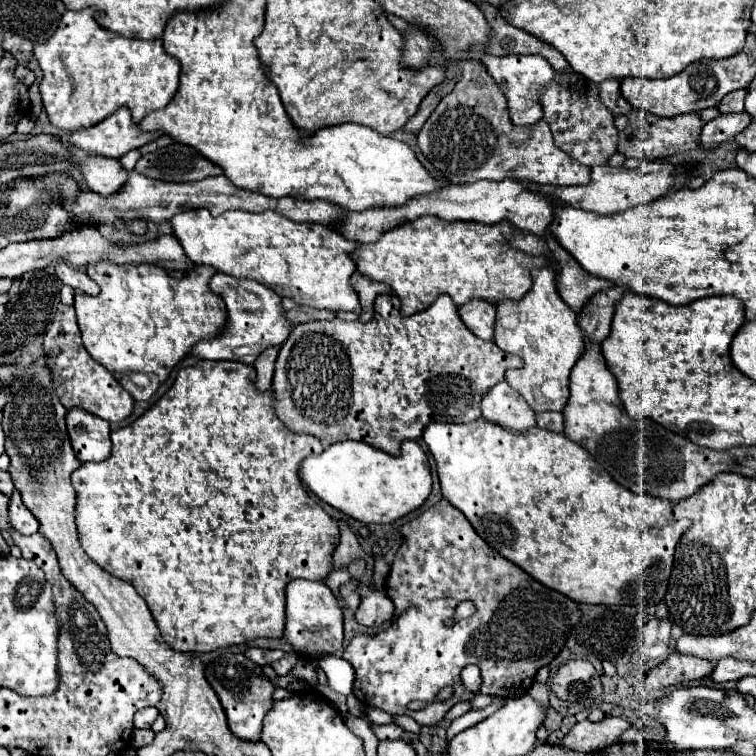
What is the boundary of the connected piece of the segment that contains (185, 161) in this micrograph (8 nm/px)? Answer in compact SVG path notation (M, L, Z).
M173 143L143 155L135 171L161 181L199 181L209 175L221 175L221 169L187 145Z

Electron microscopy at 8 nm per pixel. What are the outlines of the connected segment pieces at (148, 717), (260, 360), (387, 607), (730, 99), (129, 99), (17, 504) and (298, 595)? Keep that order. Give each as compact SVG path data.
M157 707L139 709L139 711L135 713L135 727L137 727L137 729L149 729L157 717L159 717Z
M273 345L273 347L265 349L265 351L257 357L257 361L255 361L255 369L257 369L257 387L259 387L261 391L269 389L269 385L271 385L277 355L279 355L279 345Z
M359 583L357 593L361 595L361 605L359 605L357 613L355 613L357 623L373 627L373 625L381 625L383 621L391 619L393 603L385 593L373 591L371 587L367 587L363 583Z
M749 89L731 91L731 95L725 95L725 99L719 103L719 111L721 113L739 113L739 111L743 111L747 93L749 93Z
M89 9L65 11L57 31L43 45L37 45L33 49L33 55L43 71L39 93L43 97L49 121L65 131L97 125L99 121L115 113L119 107L127 107L131 111L133 121L139 123L147 113L167 107L179 85L179 71L181 71L179 61L165 53L161 39L141 41L111 33L95 23L93 13Z
M15 491L9 501L9 525L23 535L33 535L39 529L39 521L31 511L27 511L27 507L23 507L19 491Z
M293 579L287 585L287 609L285 609L285 641L293 647L295 653L311 659L321 659L343 647L343 613L331 593L331 589L321 581Z

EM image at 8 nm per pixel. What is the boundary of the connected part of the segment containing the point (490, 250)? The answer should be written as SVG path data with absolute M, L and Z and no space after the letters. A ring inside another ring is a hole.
M423 215L383 231L375 243L359 243L357 249L351 253L351 259L355 261L361 275L385 283L397 293L397 297L401 299L401 315L405 317L427 309L441 293L451 295L457 305L463 305L471 299L499 303L503 299L521 299L521 295L531 289L531 269L543 265L555 267L553 259L535 259L531 255L515 251L513 247L507 247L507 239L511 239L513 233L515 229L509 223L485 225L477 221L445 221L435 215Z

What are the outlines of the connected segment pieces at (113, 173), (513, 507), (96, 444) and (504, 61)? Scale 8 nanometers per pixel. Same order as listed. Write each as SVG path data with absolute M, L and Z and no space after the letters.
M87 155L77 163L77 171L83 175L89 189L101 195L119 191L119 187L127 181L127 171L111 157Z
M481 417L481 419L465 423L465 425L429 423L423 431L423 439L425 439L435 463L437 463L437 475L439 475L443 497L467 517L467 521L473 525L477 535L489 547L493 547L497 553L501 553L511 563L519 565L523 571L527 571L533 579L541 581L545 587L557 589L559 593L567 595L569 599L573 599L577 603L591 603L591 605L649 605L649 603L657 603L663 599L663 595L667 591L667 579L669 579L671 567L673 567L675 545L679 543L681 535L687 531L687 527L685 525L681 527L681 523L673 517L673 503L671 501L655 499L651 495L635 495L635 491L621 487L619 483L615 483L611 479L611 475L607 475L607 471L603 471L599 467L599 463L593 459L593 455L587 449L583 449L575 441L567 439L563 433L553 433L549 429L533 427L529 431L515 433L515 431L509 431L509 429L495 425L495 423Z
M71 407L65 421L73 451L81 461L103 461L111 455L109 421L81 407Z
M489 53L481 55L483 65L487 67L489 75L495 79L495 83L503 89L507 97L507 107L511 119L515 119L517 125L533 125L543 117L543 107L539 101L539 93L549 87L555 81L555 69L549 65L549 61L541 55L503 55L495 57Z

